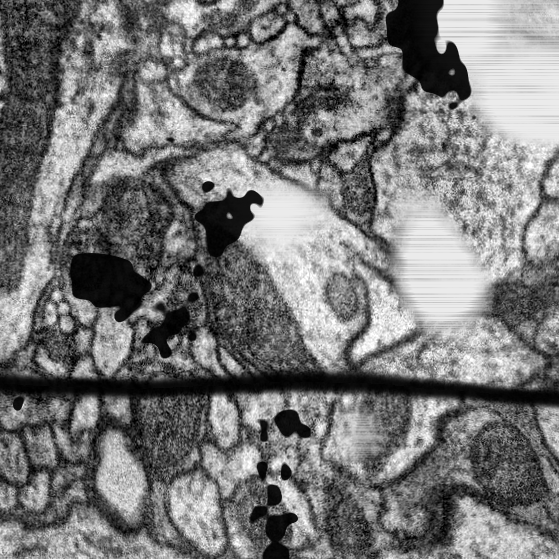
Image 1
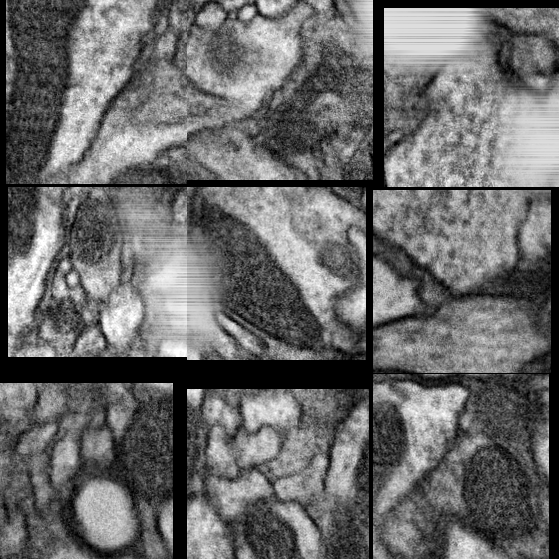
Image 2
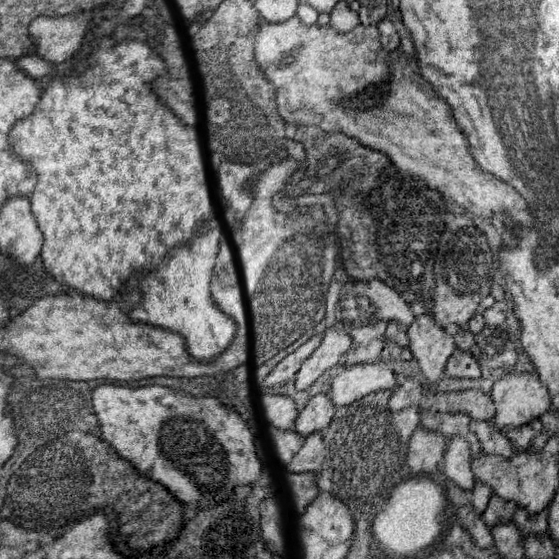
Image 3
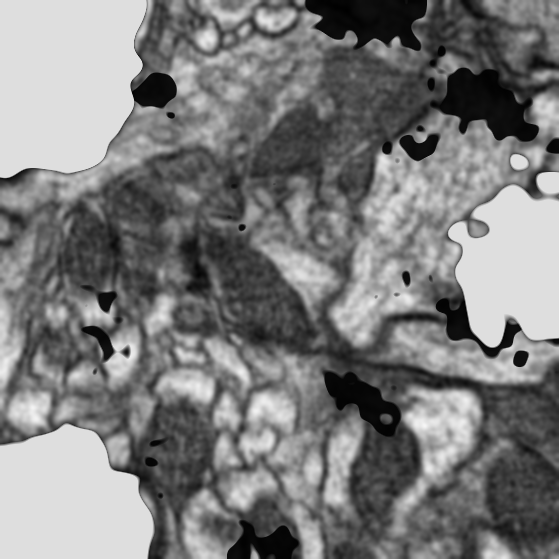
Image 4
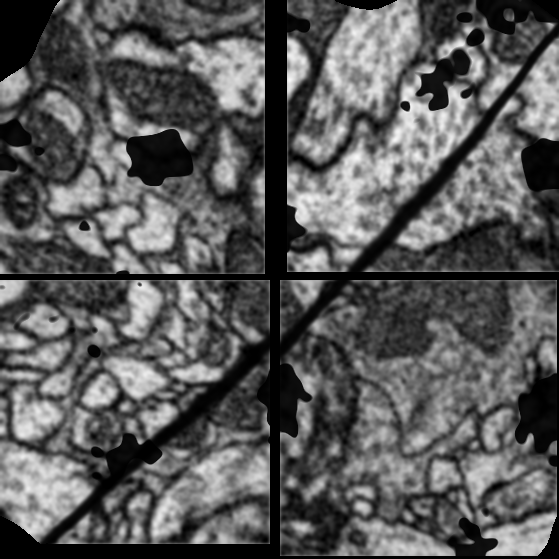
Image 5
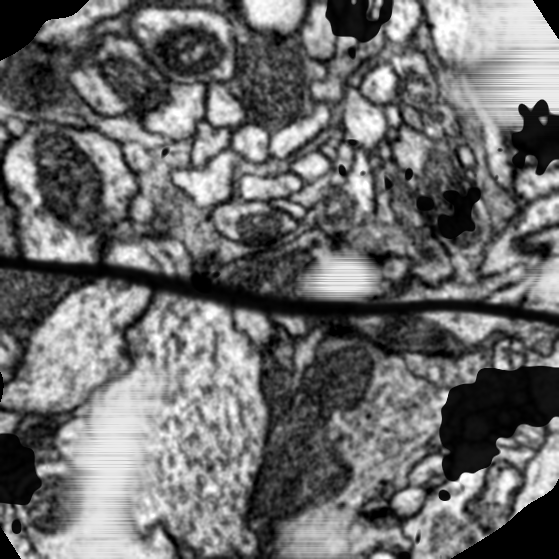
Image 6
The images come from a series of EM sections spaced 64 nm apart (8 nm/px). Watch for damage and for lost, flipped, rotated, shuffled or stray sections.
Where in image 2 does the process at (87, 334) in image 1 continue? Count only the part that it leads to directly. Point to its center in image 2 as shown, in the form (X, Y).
(91, 313)

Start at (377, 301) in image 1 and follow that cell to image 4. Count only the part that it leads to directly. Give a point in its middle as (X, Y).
(446, 216)

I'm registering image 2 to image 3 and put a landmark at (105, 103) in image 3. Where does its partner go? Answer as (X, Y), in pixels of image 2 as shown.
(481, 118)

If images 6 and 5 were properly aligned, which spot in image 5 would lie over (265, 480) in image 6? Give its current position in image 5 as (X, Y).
(467, 240)

